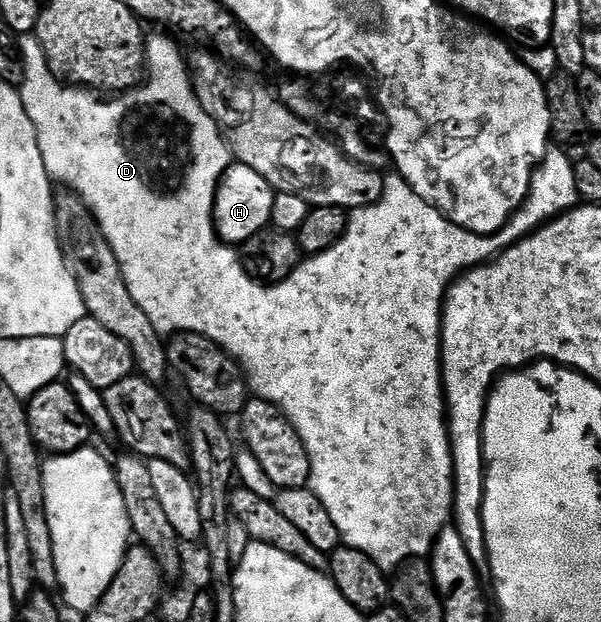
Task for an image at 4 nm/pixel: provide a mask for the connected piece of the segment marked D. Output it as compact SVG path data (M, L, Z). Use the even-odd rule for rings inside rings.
M34 33L22 35L17 45L23 61L23 80L18 91L23 97L25 112L29 112L29 120L33 120L37 144L41 148L41 160L45 160L47 175L51 177L52 183L72 190L91 209L91 215L97 220L105 240L109 240L117 256L121 276L125 276L125 284L129 288L129 296L133 296L133 300L141 304L141 309L144 310L145 316L149 316L149 320L153 320L157 332L164 336L174 336L180 332L200 334L217 343L224 354L230 354L238 362L239 369L247 379L250 393L256 399L271 402L283 411L283 415L293 424L307 449L311 465L309 488L317 496L317 500L325 504L333 524L337 524L342 545L357 548L357 552L365 552L365 556L372 558L385 572L394 572L405 562L426 559L435 547L437 536L441 536L443 529L452 521L455 508L455 461L451 455L447 400L443 393L443 300L452 282L460 274L491 261L508 247L535 233L544 224L580 205L575 162L563 151L566 149L548 149L543 163L535 167L531 190L523 206L496 234L474 234L453 224L437 207L417 196L417 192L413 192L411 185L399 173L388 173L383 179L381 200L350 211L347 231L340 242L333 244L333 248L325 252L300 261L299 267L285 281L264 284L258 278L251 277L251 273L243 266L240 251L220 240L219 233L215 231L215 197L224 172L233 165L233 155L219 125L213 120L213 116L209 116L209 112L205 112L201 100L195 94L195 83L188 59L185 54L183 58L173 39L166 38L163 34L155 34L152 38L150 35L145 42L145 77L131 89L108 97L111 98L108 102L103 99L106 97L90 88L60 82L52 74L45 52L40 48Z

